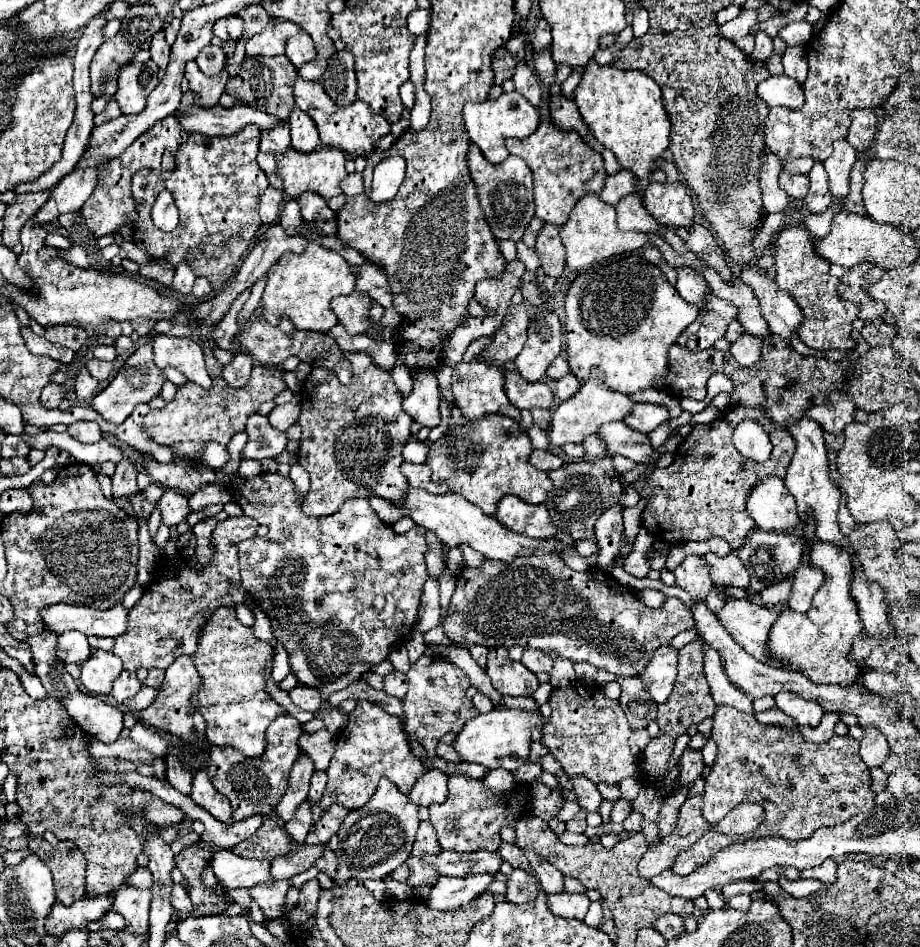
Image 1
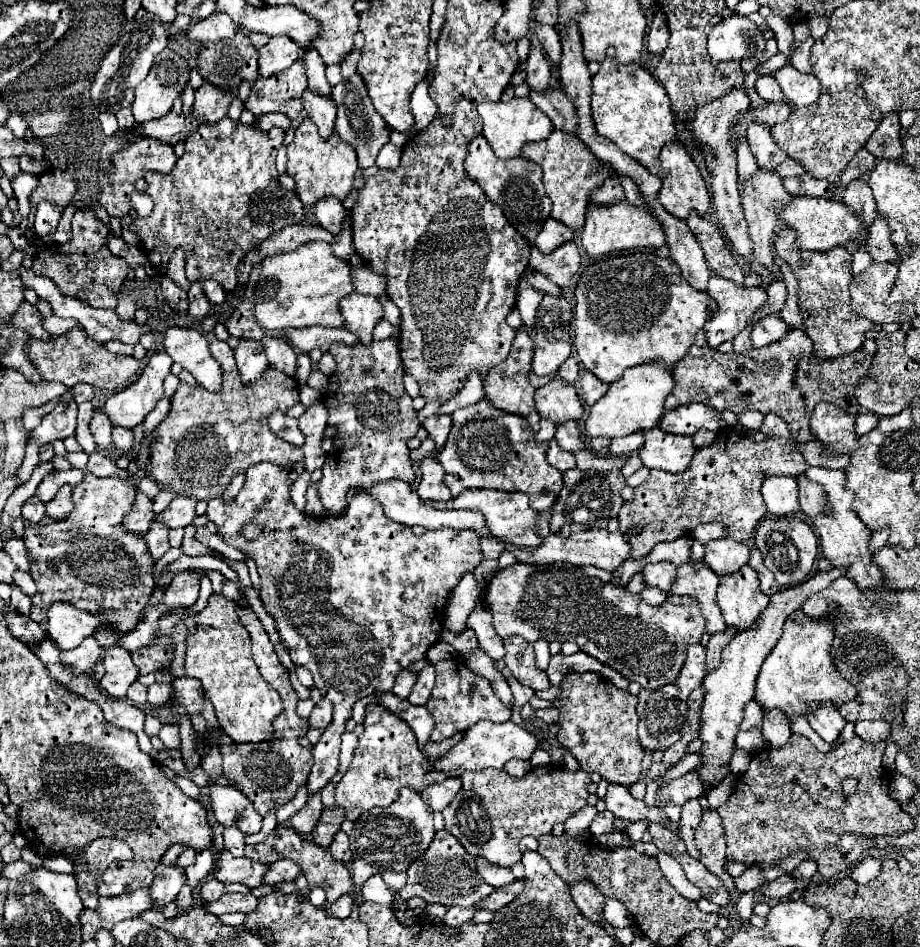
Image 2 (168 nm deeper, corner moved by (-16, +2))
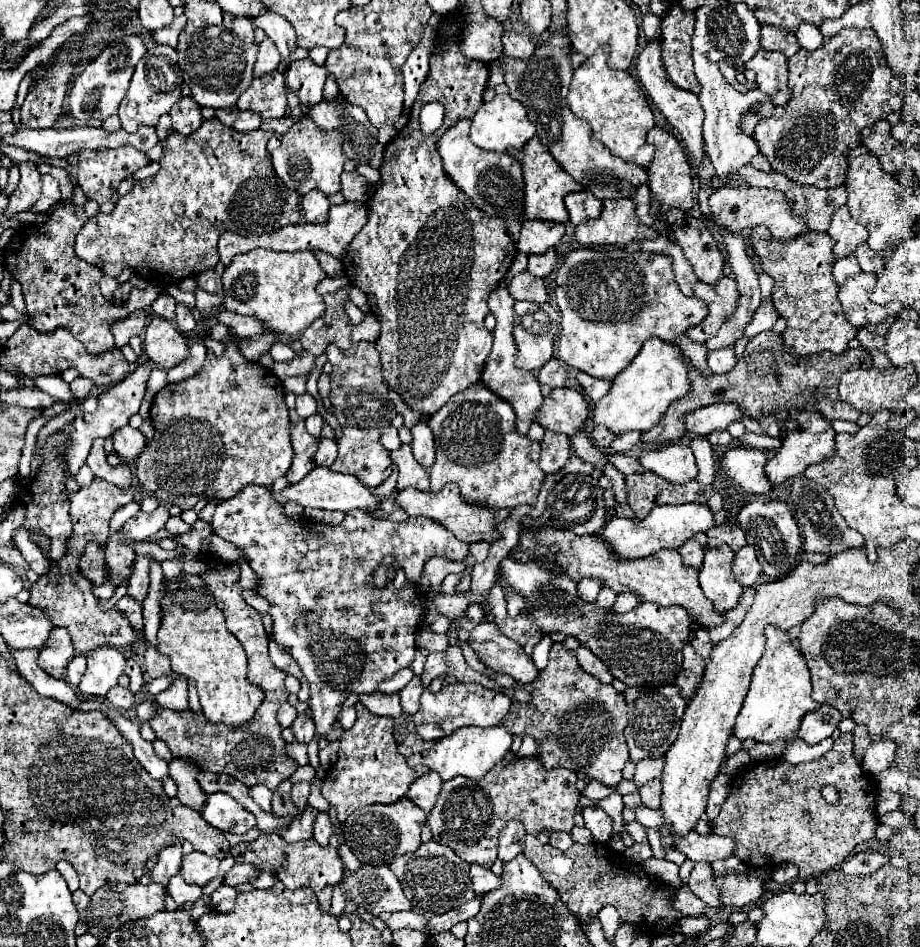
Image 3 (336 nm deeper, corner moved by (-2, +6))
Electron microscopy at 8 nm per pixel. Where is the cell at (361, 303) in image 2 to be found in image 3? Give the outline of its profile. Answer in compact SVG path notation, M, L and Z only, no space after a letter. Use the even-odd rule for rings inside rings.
M342 289L342 293L324 295L326 313L302 331L302 347L312 355L324 353L328 343L336 345L340 351L348 351L352 347L352 321L344 311L344 301L348 299L348 293L350 289Z

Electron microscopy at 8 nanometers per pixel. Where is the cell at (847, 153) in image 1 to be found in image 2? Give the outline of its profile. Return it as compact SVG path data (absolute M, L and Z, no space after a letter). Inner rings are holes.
M862 177L852 179L844 191L844 203L850 205L852 209L856 209L856 213L860 213L864 225L868 227L874 221L876 215L876 201L872 197L872 189L868 185L868 181L864 181Z

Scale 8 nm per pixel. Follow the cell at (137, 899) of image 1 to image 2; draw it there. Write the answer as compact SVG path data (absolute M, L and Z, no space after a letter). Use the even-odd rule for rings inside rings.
M158 865L156 867L156 877L154 883L150 885L150 897L156 905L158 911L164 909L166 903L174 901L174 897L178 895L180 887L186 883L186 875L184 869L176 867L176 865Z

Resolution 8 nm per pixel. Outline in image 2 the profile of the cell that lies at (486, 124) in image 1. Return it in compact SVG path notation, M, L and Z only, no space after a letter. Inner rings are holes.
M514 97L508 103L480 103L478 105L478 113L484 119L484 131L482 135L486 137L486 141L490 143L492 151L496 153L498 159L512 159L518 157L522 151L522 145L528 141L540 141L540 139L548 139L550 133L554 131L550 119L528 99L520 99Z

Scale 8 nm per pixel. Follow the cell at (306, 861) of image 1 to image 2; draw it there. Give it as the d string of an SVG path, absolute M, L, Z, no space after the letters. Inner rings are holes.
M280 859L280 861L276 861L276 863L270 865L268 881L264 881L264 883L274 885L274 883L282 883L282 881L294 881L300 873L302 873L302 869L294 861Z

